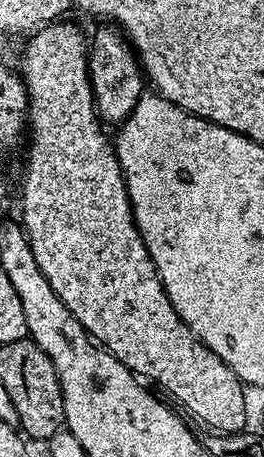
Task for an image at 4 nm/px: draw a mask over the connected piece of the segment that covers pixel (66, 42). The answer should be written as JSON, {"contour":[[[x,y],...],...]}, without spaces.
{"contour":[[[57,21],[49,23],[40,28],[27,40],[24,47],[24,67],[22,66],[22,78],[28,90],[28,118],[26,120],[26,131],[32,140],[28,143],[28,160],[24,163],[24,180],[20,183],[20,215],[25,235],[28,236],[30,249],[34,249],[34,261],[38,261],[38,269],[50,281],[50,289],[58,293],[62,305],[70,309],[72,316],[82,324],[85,331],[92,336],[93,340],[105,351],[109,351],[122,365],[126,365],[132,370],[132,374],[141,380],[149,381],[153,379],[159,390],[173,404],[181,403],[194,418],[200,423],[208,426],[207,430],[212,433],[240,433],[245,430],[248,423],[248,403],[244,400],[245,384],[240,382],[240,378],[230,369],[218,353],[214,353],[203,341],[190,330],[178,317],[170,297],[164,291],[164,286],[160,283],[160,278],[156,272],[154,261],[144,244],[144,238],[140,235],[140,230],[136,227],[136,218],[132,216],[132,202],[128,200],[128,189],[124,185],[124,171],[120,167],[120,162],[116,159],[116,149],[113,140],[108,139],[105,128],[100,122],[99,115],[96,114],[96,100],[92,97],[92,82],[88,79],[88,48],[86,35],[83,35],[72,23]]]}

